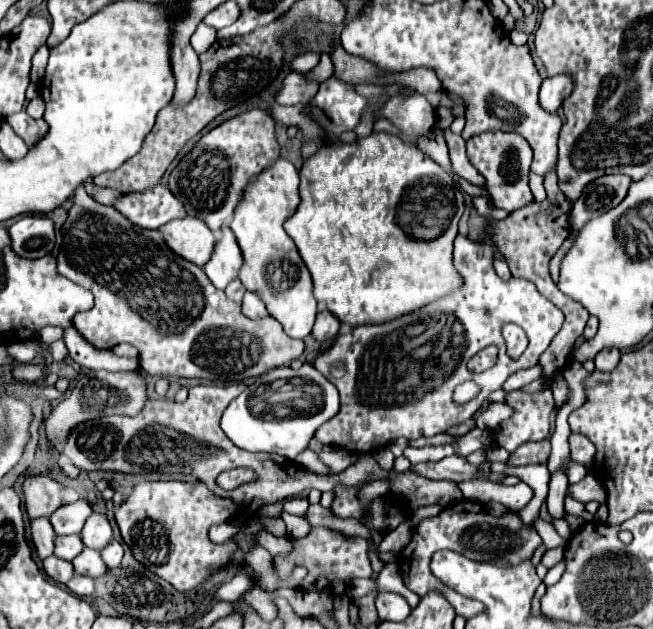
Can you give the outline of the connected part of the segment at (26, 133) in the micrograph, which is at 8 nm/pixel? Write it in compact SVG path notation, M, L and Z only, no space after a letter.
M24 110L22 112L16 112L12 116L6 118L6 122L12 126L12 130L32 148L48 130L48 124L40 118L40 120L34 120L30 118Z

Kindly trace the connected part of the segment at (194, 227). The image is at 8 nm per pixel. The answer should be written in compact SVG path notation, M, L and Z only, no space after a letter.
M186 216L182 220L172 220L164 224L160 232L172 252L196 266L204 266L214 252L216 238L200 218Z

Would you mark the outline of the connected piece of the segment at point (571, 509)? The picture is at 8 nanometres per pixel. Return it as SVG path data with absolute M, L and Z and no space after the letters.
M566 498L566 512L568 514L574 514L574 516L580 516L580 518L584 518L584 520L592 520L592 516L586 512L586 508L584 508L584 504L582 502L576 502L574 498Z

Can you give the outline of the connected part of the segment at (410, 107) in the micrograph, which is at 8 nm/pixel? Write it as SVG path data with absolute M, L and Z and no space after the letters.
M414 94L410 98L394 96L390 102L386 102L380 116L394 122L402 130L400 138L410 144L414 144L416 136L428 134L436 122L434 108L422 94Z

